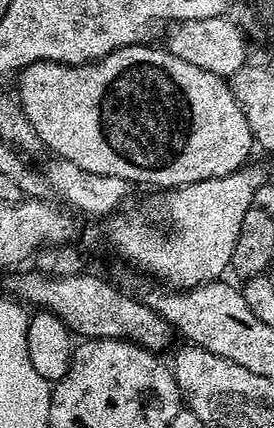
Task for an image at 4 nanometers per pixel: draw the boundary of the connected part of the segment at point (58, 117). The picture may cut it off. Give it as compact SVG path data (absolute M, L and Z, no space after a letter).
M150 43L129 45L104 55L98 61L89 61L87 65L61 65L55 61L37 61L24 67L16 77L16 100L21 105L24 115L28 115L28 123L36 127L36 135L40 135L43 146L47 150L51 149L54 157L68 159L76 163L76 167L84 167L84 171L124 179L127 183L139 181L142 185L158 185L154 187L162 191L177 189L179 185L188 183L200 183L204 179L216 179L243 168L247 164L246 156L249 155L250 148L255 148L256 142L248 127L248 119L244 119L244 111L240 111L240 103L236 103L229 84L223 78L212 75L212 71L203 71L193 63L187 63L185 59L176 59L176 55L172 55L164 47L153 49L152 46Z

